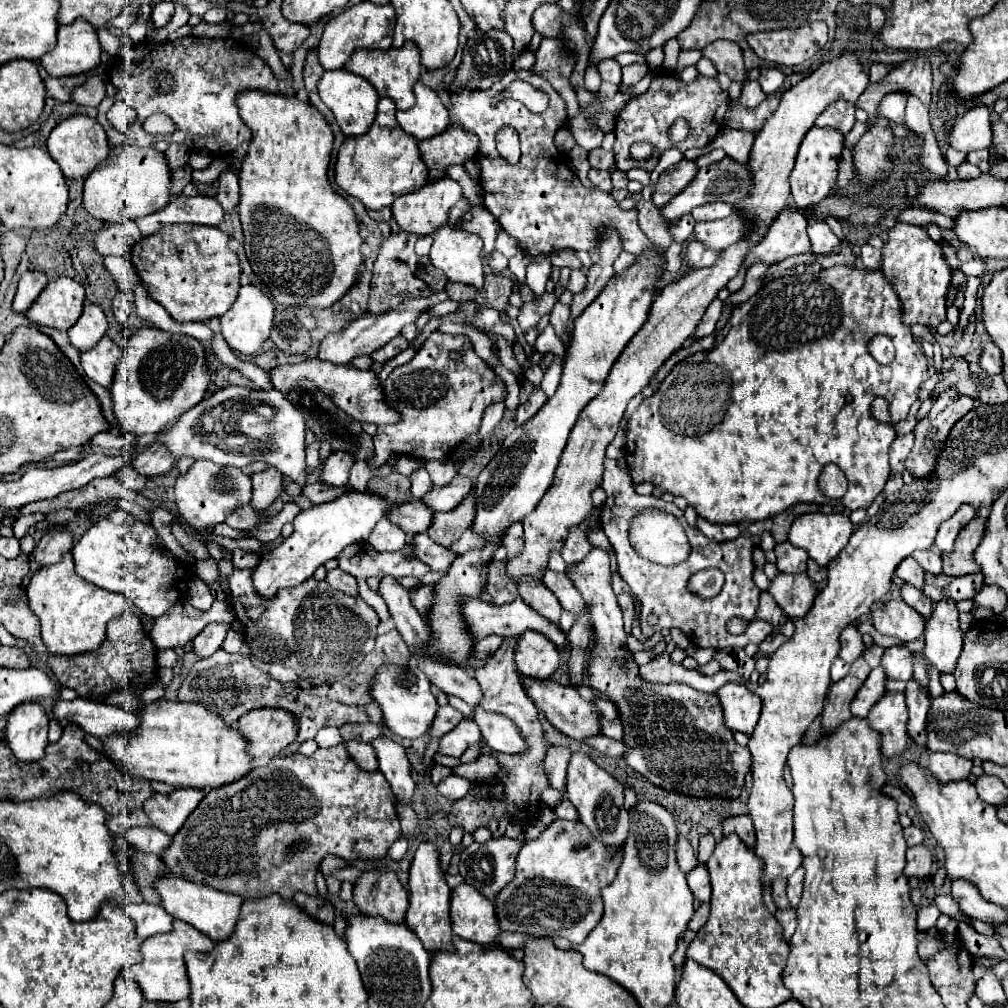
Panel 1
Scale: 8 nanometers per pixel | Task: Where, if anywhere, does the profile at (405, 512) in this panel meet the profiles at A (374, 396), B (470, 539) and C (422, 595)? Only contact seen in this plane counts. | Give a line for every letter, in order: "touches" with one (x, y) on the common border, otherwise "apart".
A: apart
B: apart
C: apart

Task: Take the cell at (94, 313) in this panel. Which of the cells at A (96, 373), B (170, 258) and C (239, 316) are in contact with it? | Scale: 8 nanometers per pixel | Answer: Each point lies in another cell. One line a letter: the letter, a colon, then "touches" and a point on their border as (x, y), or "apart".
A: touches (94, 345)
B: apart
C: apart

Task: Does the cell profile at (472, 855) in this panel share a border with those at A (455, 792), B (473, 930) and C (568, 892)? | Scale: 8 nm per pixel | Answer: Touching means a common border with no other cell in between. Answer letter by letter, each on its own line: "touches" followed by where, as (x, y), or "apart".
A: apart
B: touches (479, 891)
C: touches (515, 871)

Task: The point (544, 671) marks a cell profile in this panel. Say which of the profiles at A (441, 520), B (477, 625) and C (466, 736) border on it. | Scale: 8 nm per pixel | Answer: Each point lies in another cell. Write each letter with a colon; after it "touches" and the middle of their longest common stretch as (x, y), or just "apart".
A: apart
B: touches (542, 634)
C: apart

